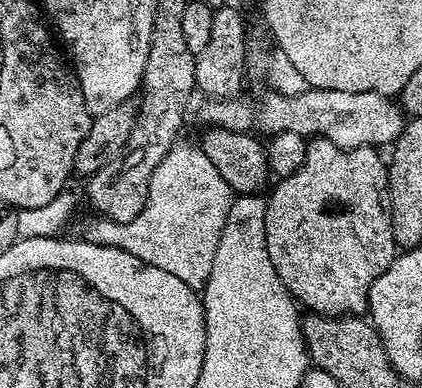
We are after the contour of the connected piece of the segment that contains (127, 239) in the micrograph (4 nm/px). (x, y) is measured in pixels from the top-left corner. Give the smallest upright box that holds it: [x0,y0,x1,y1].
[83,142,234,290]

